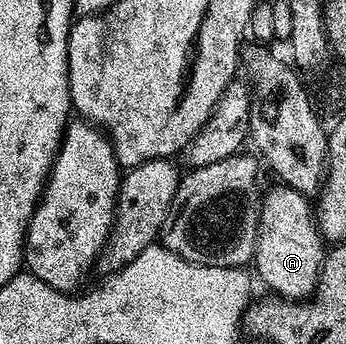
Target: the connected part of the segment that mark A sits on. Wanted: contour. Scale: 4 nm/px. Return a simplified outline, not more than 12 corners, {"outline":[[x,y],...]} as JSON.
{"outline":[[263,192],[254,268],[273,296],[316,290],[326,241],[309,196]]}

